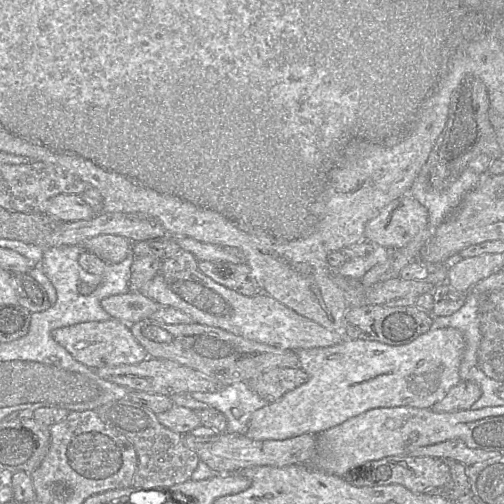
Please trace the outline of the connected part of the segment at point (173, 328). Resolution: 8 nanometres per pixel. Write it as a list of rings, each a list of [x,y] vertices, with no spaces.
[[[152,318],[130,324],[130,327],[148,357],[172,360],[192,368],[213,381],[220,389],[247,381],[271,368],[300,366],[296,351],[248,340],[218,327],[196,322],[170,325]]]

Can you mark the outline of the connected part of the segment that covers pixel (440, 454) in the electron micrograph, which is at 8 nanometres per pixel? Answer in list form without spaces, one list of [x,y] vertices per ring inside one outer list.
[[[459,439],[446,440],[437,444],[418,447],[409,455],[430,456],[443,460],[456,460],[466,467],[495,458],[496,456],[501,456],[498,452],[470,448],[465,442]]]

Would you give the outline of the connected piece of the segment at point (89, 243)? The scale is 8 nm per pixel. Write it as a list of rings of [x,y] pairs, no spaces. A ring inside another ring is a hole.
[[[100,235],[86,240],[83,244],[85,251],[89,251],[108,264],[122,262],[130,251],[127,238],[118,235]]]

